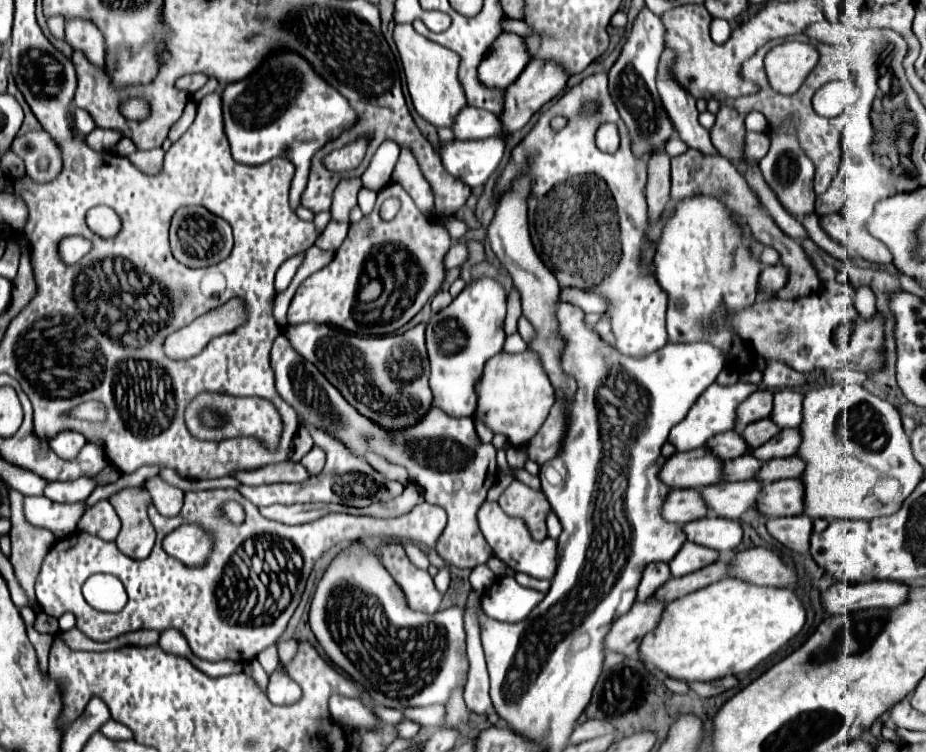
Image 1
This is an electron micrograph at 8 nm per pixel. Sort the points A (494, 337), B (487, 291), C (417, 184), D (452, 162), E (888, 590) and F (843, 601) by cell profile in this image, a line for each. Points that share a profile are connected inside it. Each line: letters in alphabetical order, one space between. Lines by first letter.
A B
C
D
E F

